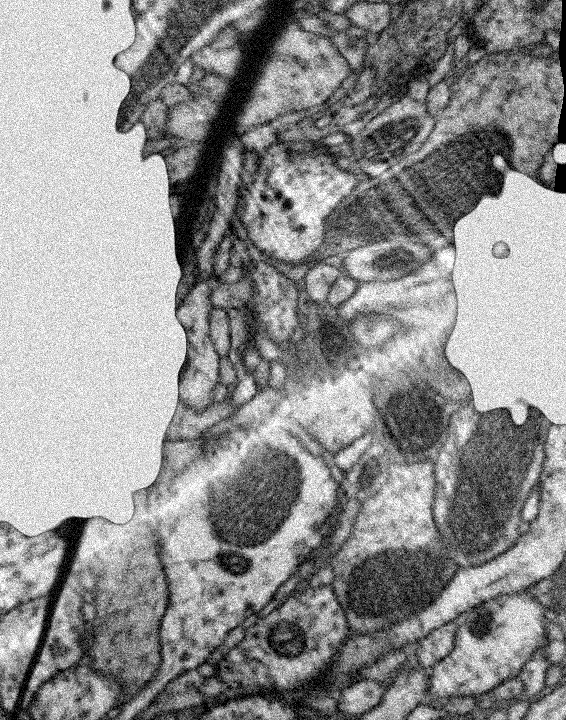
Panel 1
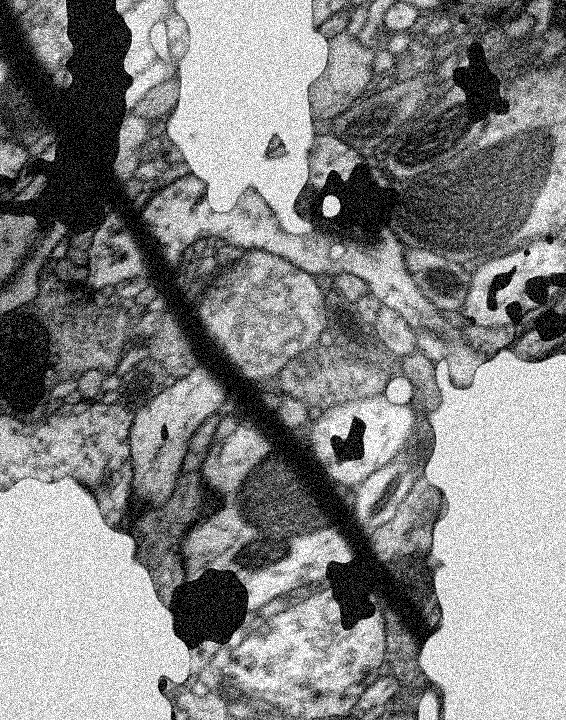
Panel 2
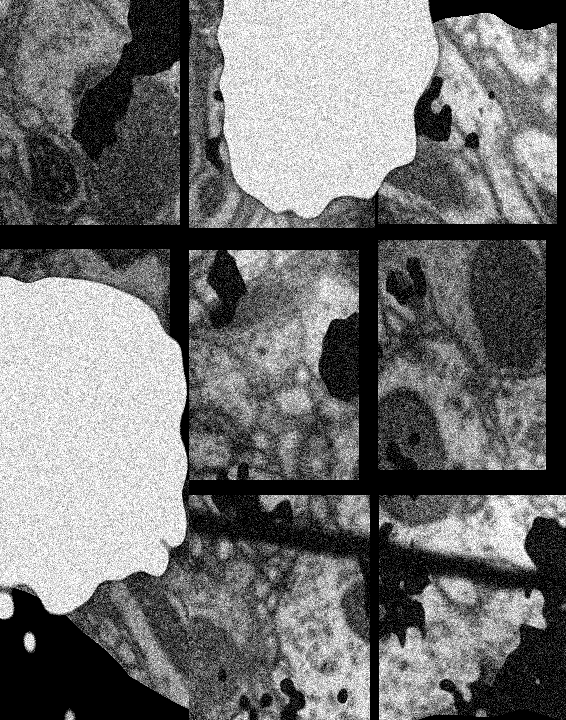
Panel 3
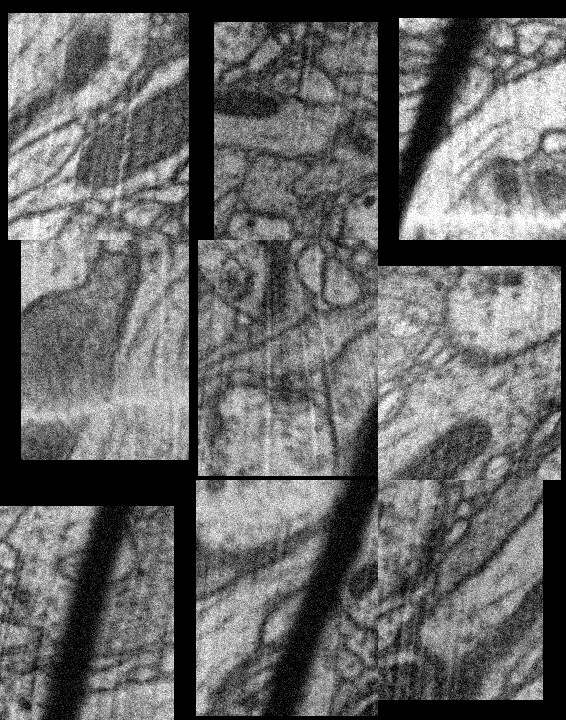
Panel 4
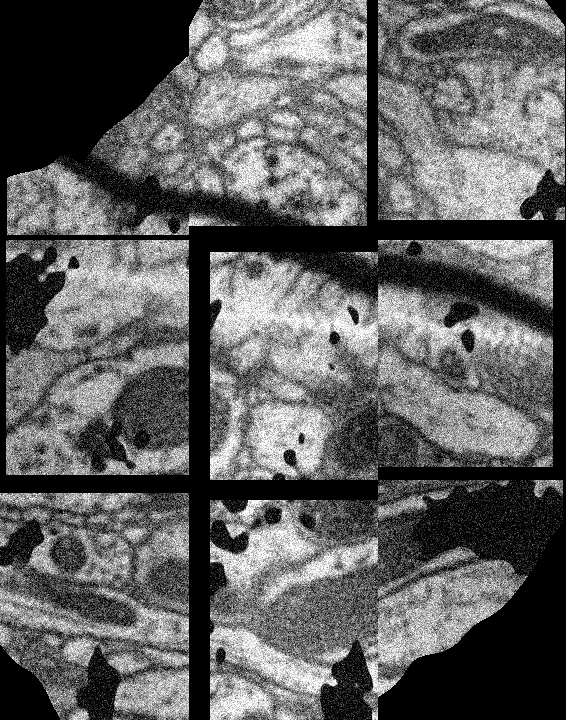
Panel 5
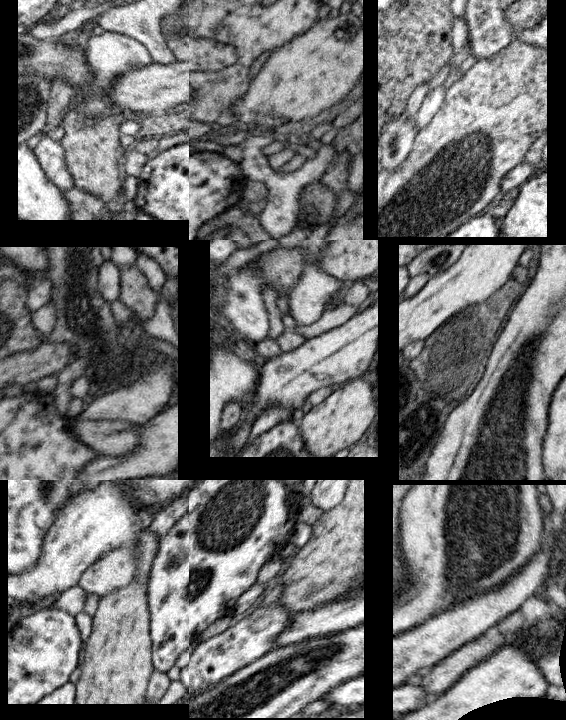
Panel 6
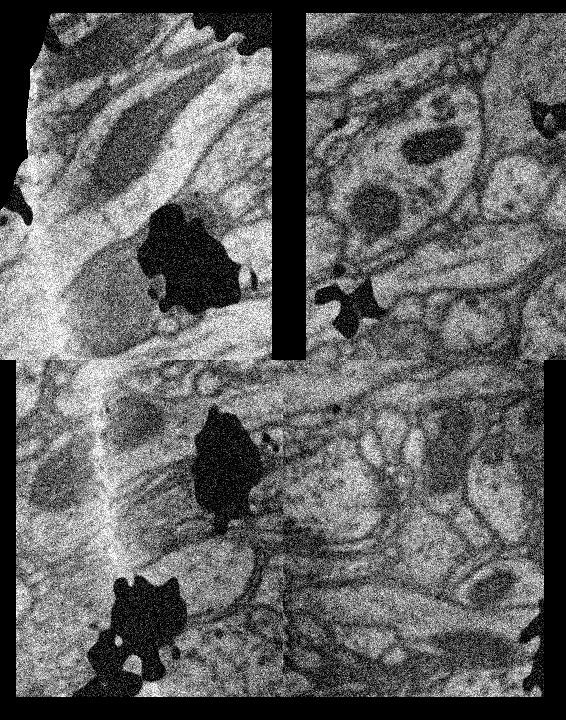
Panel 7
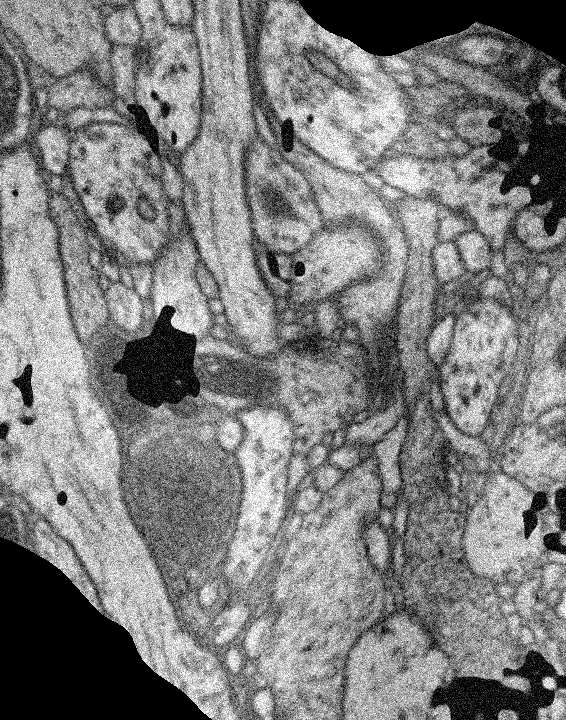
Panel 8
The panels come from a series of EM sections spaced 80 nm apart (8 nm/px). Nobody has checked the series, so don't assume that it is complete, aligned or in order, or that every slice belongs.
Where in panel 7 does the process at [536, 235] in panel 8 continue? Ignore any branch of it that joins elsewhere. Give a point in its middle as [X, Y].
[465, 520]

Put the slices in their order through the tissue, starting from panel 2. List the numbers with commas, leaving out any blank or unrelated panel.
2, 3, 1, 5, 6, 7, 4, 8

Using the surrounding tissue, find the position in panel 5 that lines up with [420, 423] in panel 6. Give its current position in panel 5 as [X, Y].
[343, 514]

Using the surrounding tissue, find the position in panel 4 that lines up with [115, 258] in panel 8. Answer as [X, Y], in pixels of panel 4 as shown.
[443, 509]

